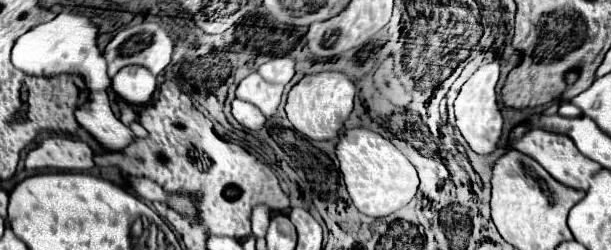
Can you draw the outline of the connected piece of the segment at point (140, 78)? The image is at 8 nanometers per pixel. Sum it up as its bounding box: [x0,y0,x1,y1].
[113,66,155,104]

